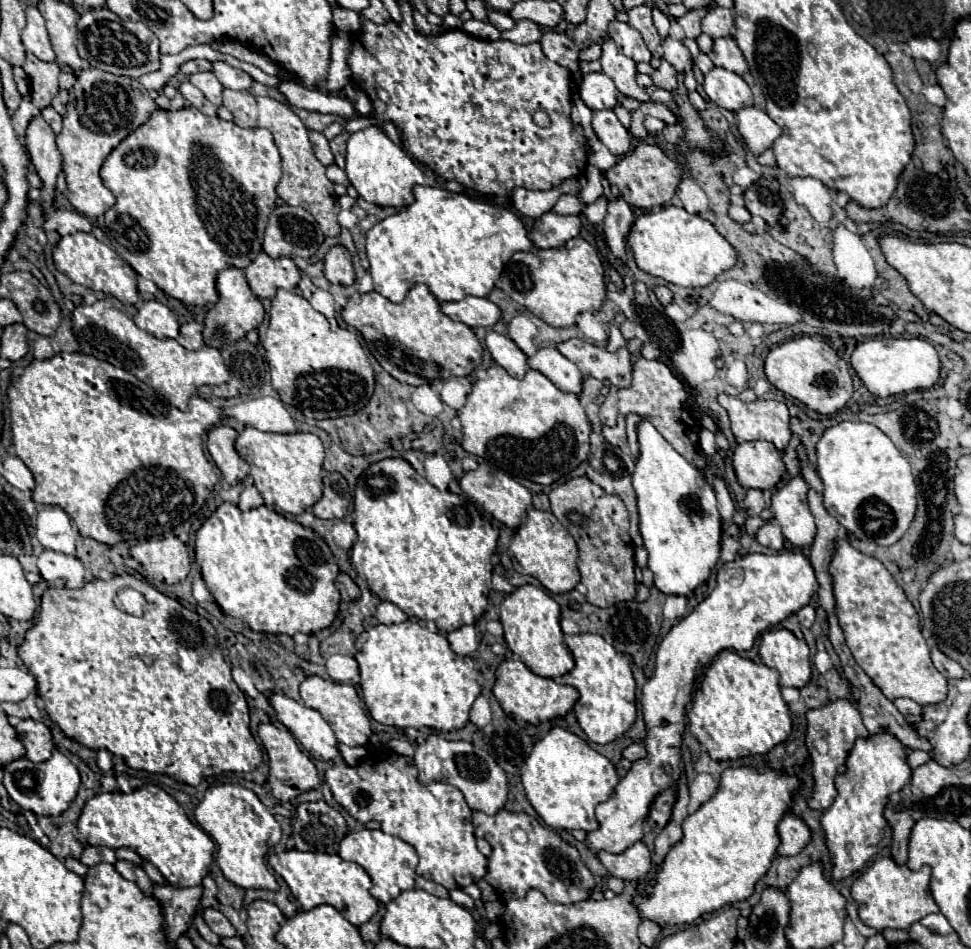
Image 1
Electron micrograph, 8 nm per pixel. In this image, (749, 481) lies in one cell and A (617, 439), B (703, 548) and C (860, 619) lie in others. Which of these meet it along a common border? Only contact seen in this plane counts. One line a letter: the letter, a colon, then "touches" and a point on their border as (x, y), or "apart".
A: apart
B: apart
C: apart

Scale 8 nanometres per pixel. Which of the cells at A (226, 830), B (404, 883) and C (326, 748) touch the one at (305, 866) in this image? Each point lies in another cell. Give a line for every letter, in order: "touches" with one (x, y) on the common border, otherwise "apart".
A: touches (267, 862)
B: touches (364, 871)
C: apart

